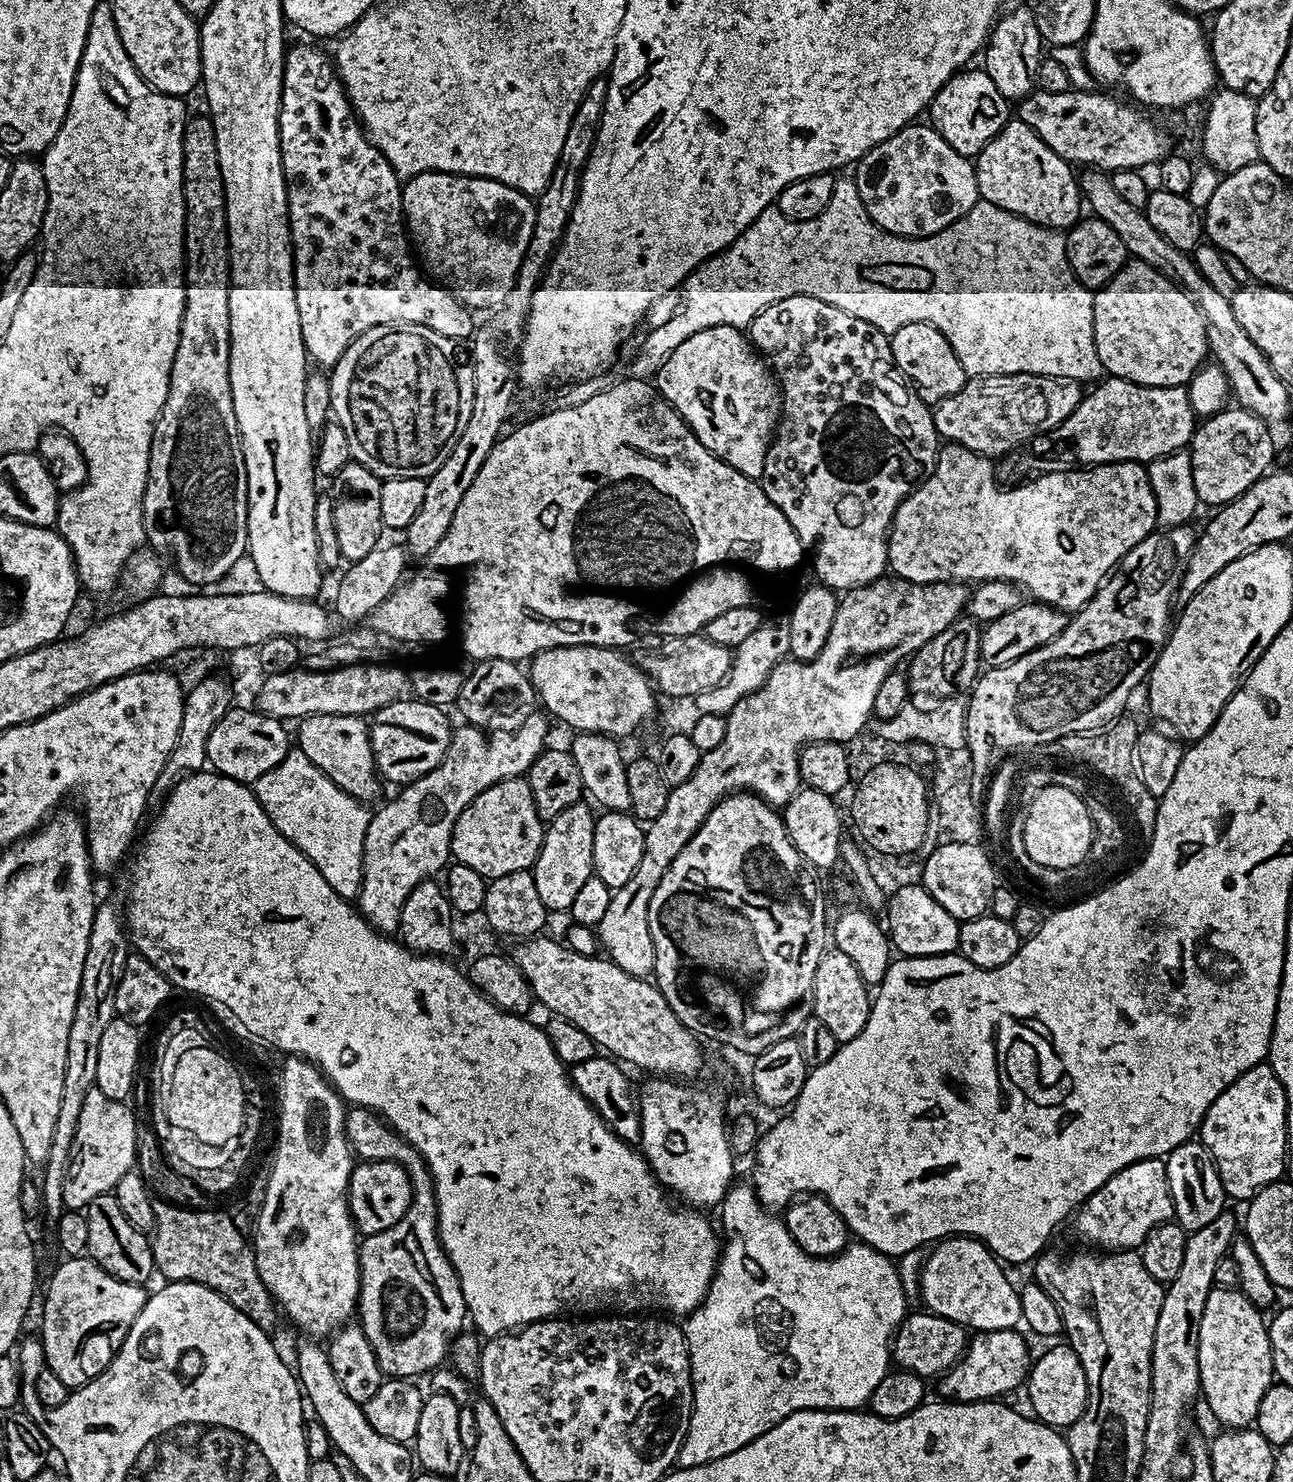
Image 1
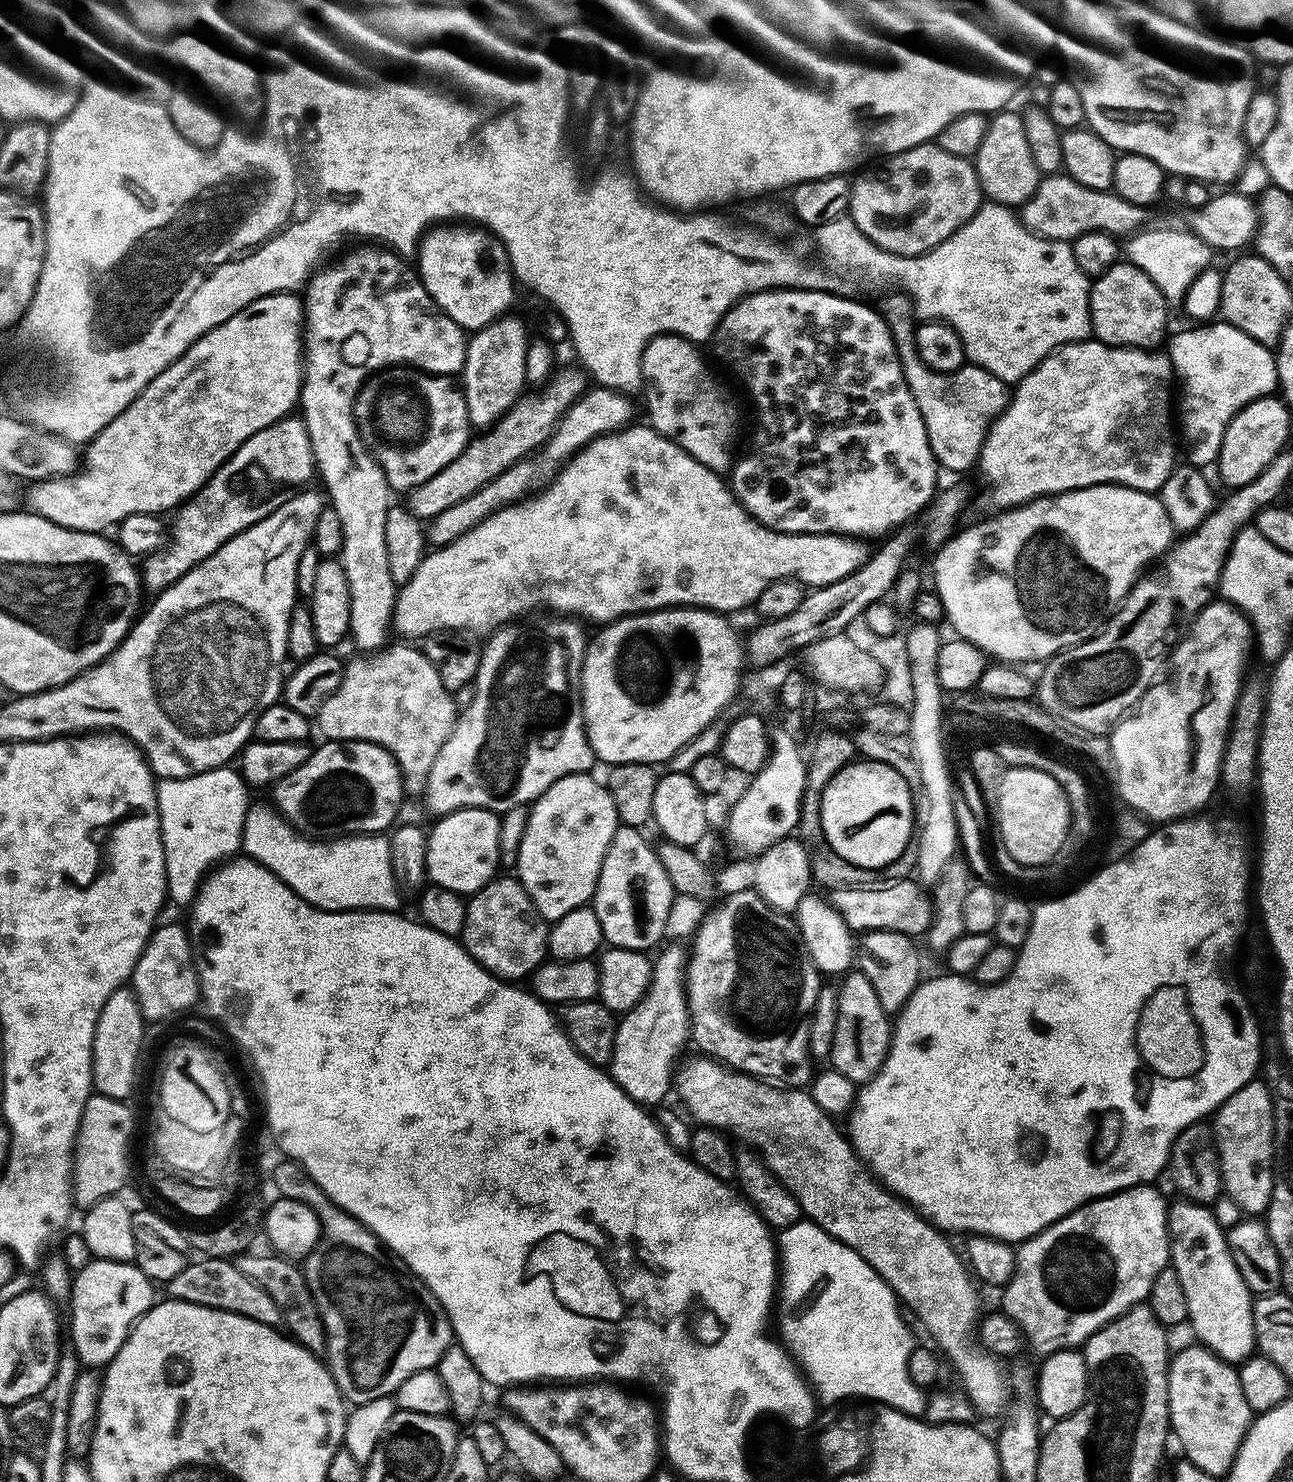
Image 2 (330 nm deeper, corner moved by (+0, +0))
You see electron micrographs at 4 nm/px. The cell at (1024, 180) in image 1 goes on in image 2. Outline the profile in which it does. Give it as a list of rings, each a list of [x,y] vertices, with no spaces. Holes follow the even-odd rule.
[[[1001,110],[989,119],[986,138],[982,138],[982,146],[976,151],[974,163],[981,193],[991,203],[1021,206],[1035,194],[1042,174],[1034,162],[1034,154],[1030,154],[1023,115],[1019,111],[1008,111],[1012,110]]]

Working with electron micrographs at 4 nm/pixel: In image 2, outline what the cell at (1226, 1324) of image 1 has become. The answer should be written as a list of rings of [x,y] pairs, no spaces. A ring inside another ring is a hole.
[[[1200,1202],[1171,1205],[1168,1213],[1168,1238],[1170,1241],[1170,1267],[1178,1274],[1182,1290],[1186,1290],[1188,1307],[1187,1323],[1192,1324],[1196,1336],[1203,1347],[1215,1352],[1221,1360],[1236,1366],[1253,1355],[1256,1348],[1256,1327],[1254,1326],[1254,1294],[1242,1278],[1238,1266],[1228,1249],[1228,1238],[1225,1229],[1217,1222],[1211,1207]]]

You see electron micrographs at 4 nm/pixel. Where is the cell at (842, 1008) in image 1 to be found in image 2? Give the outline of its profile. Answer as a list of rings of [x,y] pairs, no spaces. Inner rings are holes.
[[[860,970],[849,971],[841,980],[844,981],[838,984],[836,994],[836,1029],[830,1053],[831,1067],[846,1074],[846,1078],[867,1082],[875,1076],[888,1057],[893,1025],[889,1013],[884,1012],[878,1000],[874,986]]]

